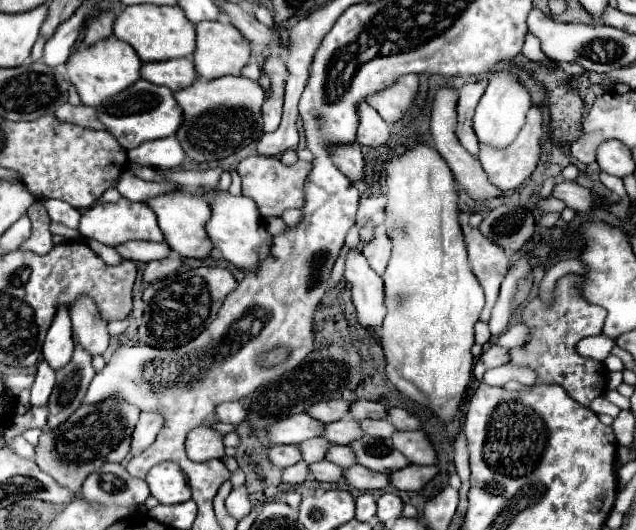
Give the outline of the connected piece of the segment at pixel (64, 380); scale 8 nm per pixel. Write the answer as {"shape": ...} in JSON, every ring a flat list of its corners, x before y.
{"shape":[[76,343,70,365,56,373,56,385,48,401,48,423,44,431,58,429,58,425,62,425,82,405,94,375,92,357]]}

